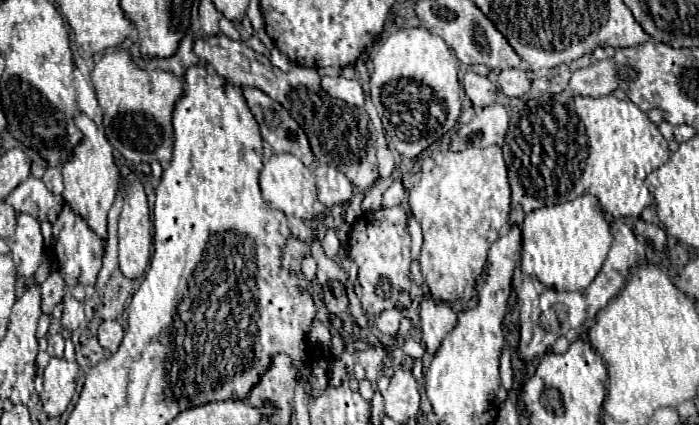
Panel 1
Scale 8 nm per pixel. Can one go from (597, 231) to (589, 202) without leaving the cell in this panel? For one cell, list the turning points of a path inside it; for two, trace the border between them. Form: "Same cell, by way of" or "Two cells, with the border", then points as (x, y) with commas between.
Same cell, by way of (589, 217)

